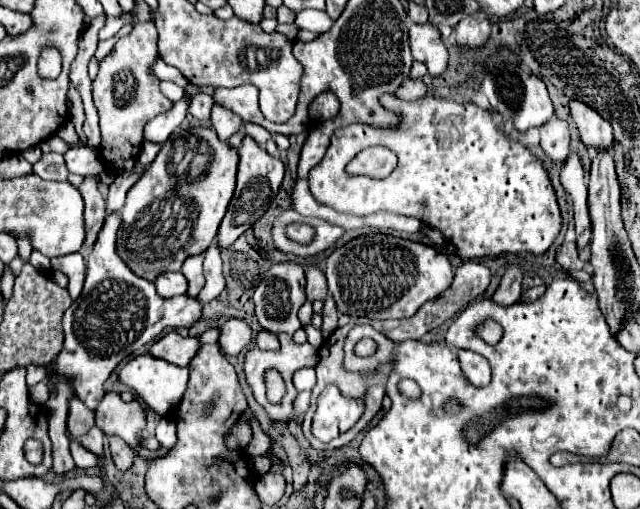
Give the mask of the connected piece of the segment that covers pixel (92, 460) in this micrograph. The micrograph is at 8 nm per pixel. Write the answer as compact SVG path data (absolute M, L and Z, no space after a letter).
M71 441L71 455L75 459L75 465L81 467L81 469L87 469L87 467L95 467L95 465L101 465L103 463L103 457L97 457L95 453L87 451L83 445L79 445L77 441Z

